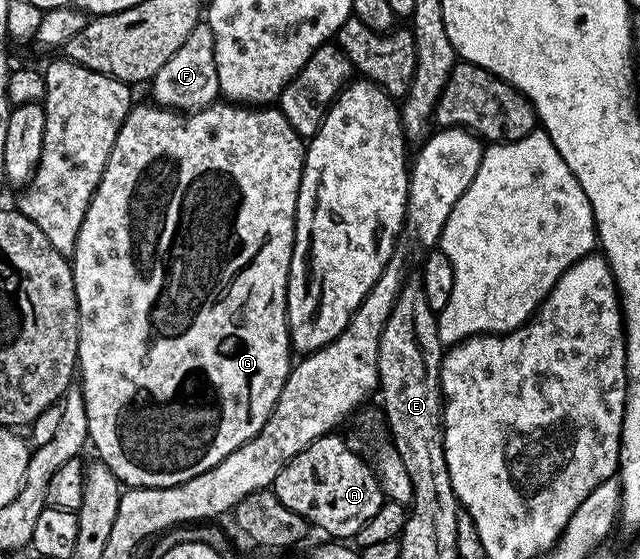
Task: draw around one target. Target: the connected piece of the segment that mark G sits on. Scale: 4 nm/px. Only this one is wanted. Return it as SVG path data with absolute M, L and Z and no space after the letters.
M214 102L186 114L148 103L138 103L130 108L115 138L115 146L111 146L111 158L107 158L105 172L87 206L75 250L71 253L79 314L77 366L79 387L87 406L88 443L91 448L93 444L97 451L96 459L106 464L111 474L115 474L115 478L129 488L179 486L219 466L227 454L239 450L239 446L255 438L273 412L291 367L287 282L297 221L297 195L301 172L305 169L307 147L306 141L293 129L291 122L287 122L277 106Z

